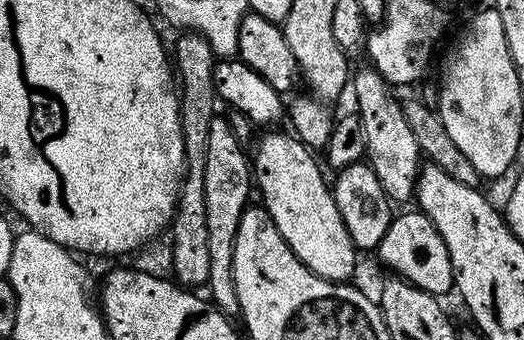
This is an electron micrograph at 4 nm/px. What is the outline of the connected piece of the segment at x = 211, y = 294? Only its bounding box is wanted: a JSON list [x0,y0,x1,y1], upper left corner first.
[203,116,251,316]

